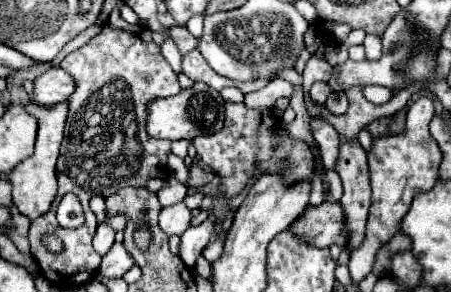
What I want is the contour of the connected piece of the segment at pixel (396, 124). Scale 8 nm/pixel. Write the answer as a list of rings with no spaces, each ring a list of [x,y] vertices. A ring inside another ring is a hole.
[[[406,109],[398,111],[394,119],[382,117],[382,119],[378,119],[378,121],[372,121],[372,123],[366,125],[366,129],[368,129],[368,133],[372,135],[372,139],[378,139],[378,137],[382,137],[382,135],[386,135],[386,133],[402,133],[404,123],[406,123]]]

